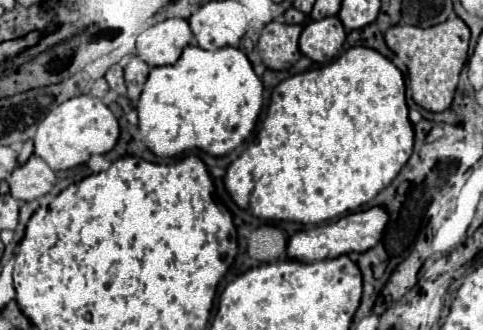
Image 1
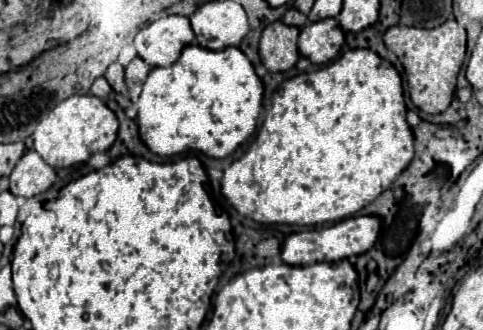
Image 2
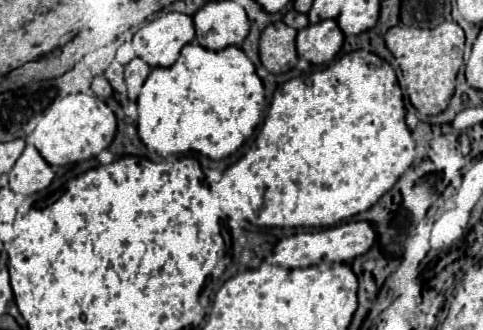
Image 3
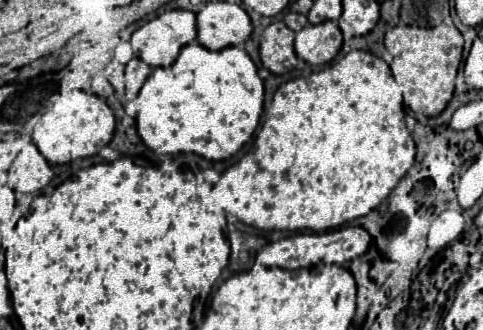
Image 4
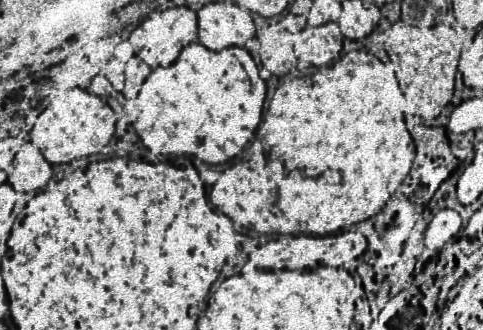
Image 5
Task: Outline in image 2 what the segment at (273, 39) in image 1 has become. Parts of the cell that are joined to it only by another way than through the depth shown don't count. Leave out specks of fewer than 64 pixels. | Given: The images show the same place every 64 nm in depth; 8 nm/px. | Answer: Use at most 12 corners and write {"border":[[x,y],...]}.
{"border":[[272,22],[260,36],[262,64],[292,68],[300,28]]}

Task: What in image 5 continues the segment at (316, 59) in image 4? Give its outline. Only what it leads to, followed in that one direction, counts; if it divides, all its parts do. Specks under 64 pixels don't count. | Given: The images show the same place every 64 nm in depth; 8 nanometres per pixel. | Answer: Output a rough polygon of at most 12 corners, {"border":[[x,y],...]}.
{"border":[[336,22],[294,34],[302,62],[324,66],[342,50]]}

